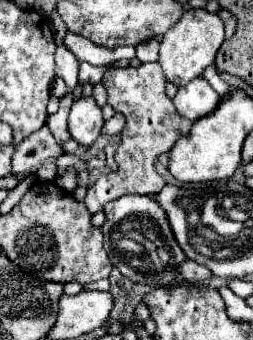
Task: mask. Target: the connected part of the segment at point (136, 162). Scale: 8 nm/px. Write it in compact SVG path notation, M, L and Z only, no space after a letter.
M158 62L143 63L138 67L128 66L124 69L112 65L106 69L102 83L108 93L108 105L112 105L116 113L122 113L126 117L126 125L120 133L120 145L114 155L118 169L110 175L100 175L94 187L88 189L84 205L88 207L90 213L100 211L106 203L128 193L154 195L162 187L162 183L166 183L164 177L160 177L154 169L156 157L168 153L176 143L176 139L188 135L192 127L192 121L184 119L176 111L174 103L166 97L164 93L166 77Z

